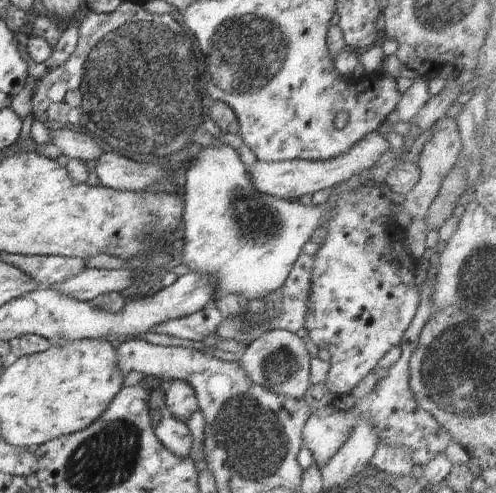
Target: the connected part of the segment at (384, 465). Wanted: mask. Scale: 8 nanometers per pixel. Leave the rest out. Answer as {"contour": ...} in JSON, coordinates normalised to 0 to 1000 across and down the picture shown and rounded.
{"contour":[[[764,901],[754,925],[746,931],[744,945],[756,955],[796,968],[823,968],[833,947],[829,917],[819,907]]]}

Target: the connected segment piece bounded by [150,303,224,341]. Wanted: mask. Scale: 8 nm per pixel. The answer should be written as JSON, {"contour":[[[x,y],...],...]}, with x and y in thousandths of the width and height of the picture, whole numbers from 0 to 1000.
{"contour":[[[425,615],[385,639],[331,651],[331,657],[304,665],[302,673],[353,682],[361,688],[407,692],[423,677],[435,677],[450,649],[448,635]]]}

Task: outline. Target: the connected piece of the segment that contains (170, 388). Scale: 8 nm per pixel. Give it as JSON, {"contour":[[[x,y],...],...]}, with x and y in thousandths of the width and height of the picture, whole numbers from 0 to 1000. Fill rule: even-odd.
{"contour":[[[369,771],[339,775],[331,797],[335,826],[365,854],[375,856],[391,836],[401,832],[393,789]]]}

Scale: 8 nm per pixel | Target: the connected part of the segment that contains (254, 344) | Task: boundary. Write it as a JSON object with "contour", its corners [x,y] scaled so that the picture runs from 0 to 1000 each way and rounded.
{"contour":[[[552,667],[528,675],[520,690],[510,690],[488,712],[482,736],[500,767],[522,781],[532,781],[554,797],[603,809],[615,803],[625,759],[625,724],[615,692],[581,667]]]}

